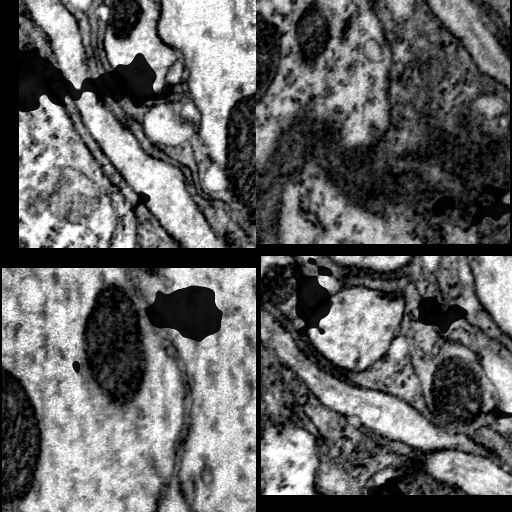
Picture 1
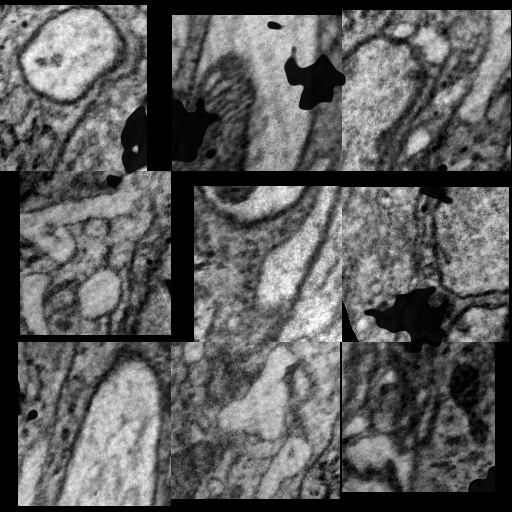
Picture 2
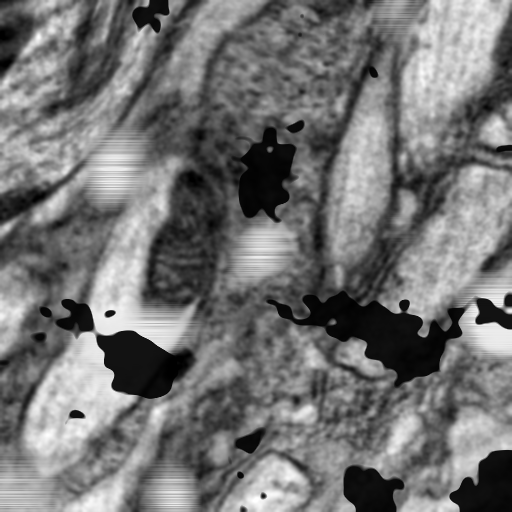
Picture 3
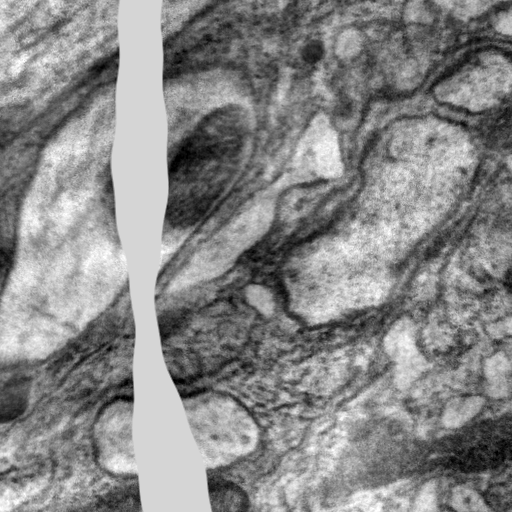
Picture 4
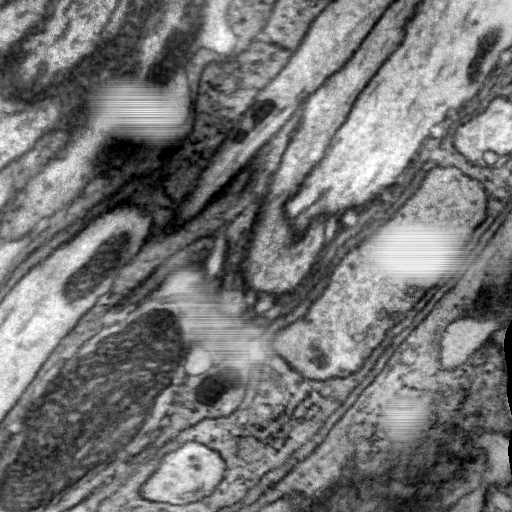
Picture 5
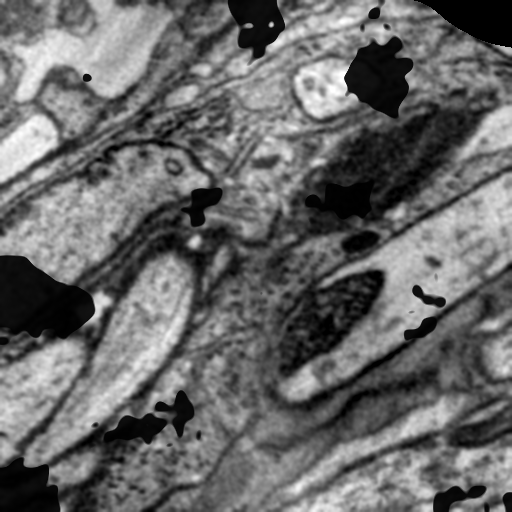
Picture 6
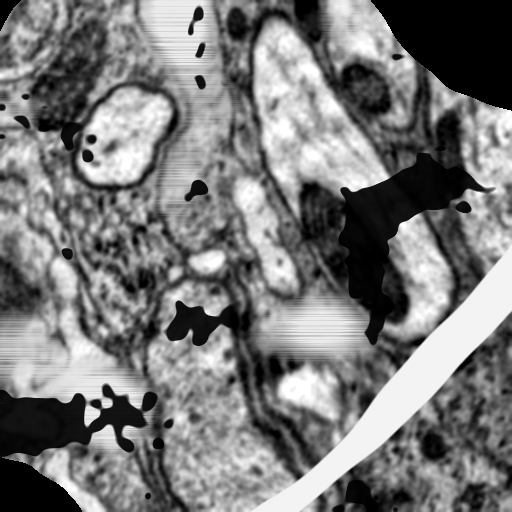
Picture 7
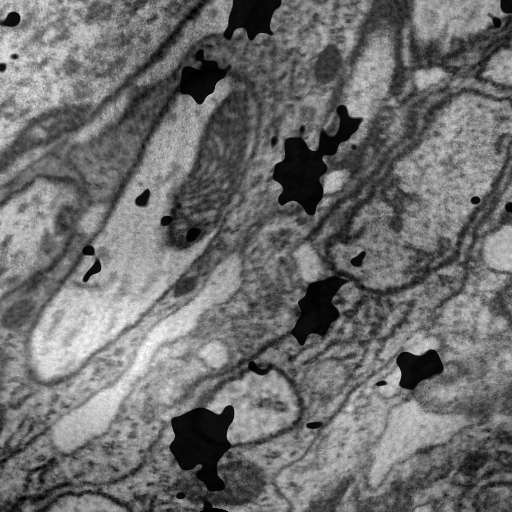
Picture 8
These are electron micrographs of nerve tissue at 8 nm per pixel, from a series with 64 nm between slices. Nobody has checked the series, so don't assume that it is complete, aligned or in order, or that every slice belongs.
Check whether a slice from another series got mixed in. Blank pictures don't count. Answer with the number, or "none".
1

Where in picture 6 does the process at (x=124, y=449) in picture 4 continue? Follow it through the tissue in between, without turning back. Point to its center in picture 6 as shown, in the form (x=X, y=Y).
(x=330, y=85)

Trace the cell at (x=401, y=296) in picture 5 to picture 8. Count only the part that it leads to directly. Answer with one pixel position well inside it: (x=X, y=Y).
(x=465, y=144)

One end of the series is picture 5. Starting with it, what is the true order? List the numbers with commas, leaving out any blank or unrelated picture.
5, 6, 3, 8, 2, 7, 4

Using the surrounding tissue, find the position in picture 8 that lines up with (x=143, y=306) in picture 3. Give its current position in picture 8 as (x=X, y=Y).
(x=159, y=242)

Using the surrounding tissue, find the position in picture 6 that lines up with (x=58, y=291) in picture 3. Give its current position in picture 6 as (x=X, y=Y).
(x=450, y=349)

